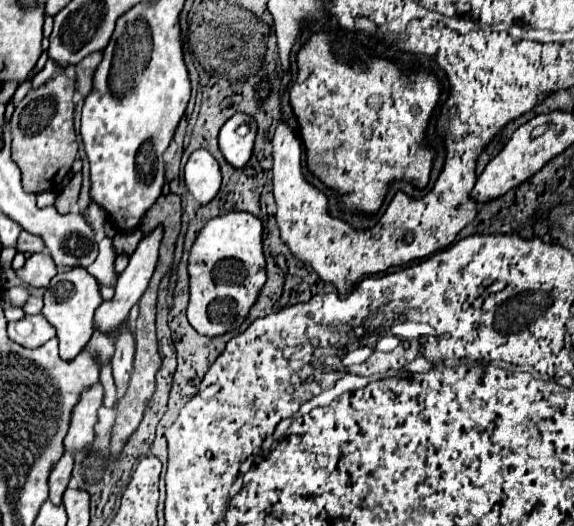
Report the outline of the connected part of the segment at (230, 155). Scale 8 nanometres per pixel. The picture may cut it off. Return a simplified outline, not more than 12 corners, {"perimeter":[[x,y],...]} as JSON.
{"perimeter":[[237,112],[219,132],[225,160],[243,168],[253,154],[257,128],[237,134],[239,122],[251,116]]}

